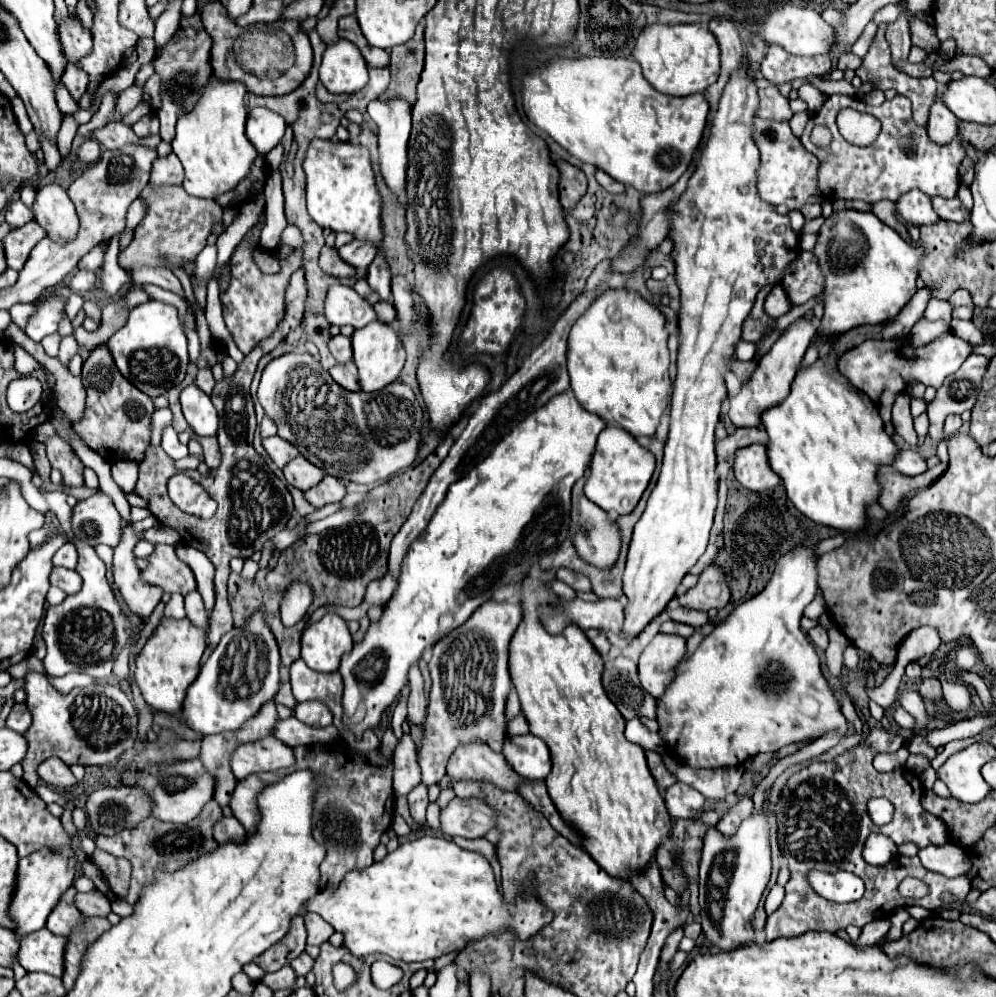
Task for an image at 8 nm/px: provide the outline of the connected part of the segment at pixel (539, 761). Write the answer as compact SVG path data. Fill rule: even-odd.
M535 735L507 737L503 755L513 771L525 779L545 779L551 771L551 755L543 739Z

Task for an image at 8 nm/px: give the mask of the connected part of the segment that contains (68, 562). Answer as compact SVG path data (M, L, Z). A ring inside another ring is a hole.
M65 543L55 555L53 555L53 565L55 567L67 567L75 569L77 567L77 549L73 543Z

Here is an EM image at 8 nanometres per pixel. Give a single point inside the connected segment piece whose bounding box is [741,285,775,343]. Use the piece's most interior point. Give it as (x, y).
(756, 324)

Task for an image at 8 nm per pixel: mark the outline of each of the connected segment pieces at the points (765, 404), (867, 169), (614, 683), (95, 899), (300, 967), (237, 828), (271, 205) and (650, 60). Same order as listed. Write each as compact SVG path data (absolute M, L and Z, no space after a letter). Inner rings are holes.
M799 317L795 323L791 323L785 329L785 333L773 343L773 347L763 357L759 357L753 377L741 385L737 395L729 399L729 419L735 423L735 427L745 427L745 425L757 427L759 413L769 409L769 405L777 405L777 401L785 399L785 393L789 393L789 385L793 381L793 373L801 363L811 339L815 337L815 331L817 329L813 325L813 319Z
M829 95L823 103L823 107L819 111L815 111L811 115L811 121L805 127L805 133L801 137L803 147L817 155L817 157L825 157L825 161L821 161L817 177L819 177L819 191L823 193L825 199L861 199L867 203L875 203L881 199L891 199L895 201L901 193L909 191L909 189L921 189L923 193L927 193L929 197L939 195L939 197L955 197L957 189L959 189L959 165L965 157L965 149L959 141L951 141L945 147L937 147L929 141L927 137L927 129L919 127L913 117L911 117L911 103L907 97L895 95L891 101L885 101L879 107L867 105L863 101L859 101L857 97L849 97L849 95ZM845 107L853 107L857 111L863 113L871 113L873 117L877 117L881 121L881 133L875 139L875 143L867 145L867 147L857 147L847 143L837 129L835 117L841 109ZM823 125L831 131L833 141L827 147L817 147L811 143L811 131L813 127Z
M617 657L605 663L603 687L627 721L641 715L655 719L655 699L641 687L637 665L631 659Z
M93 889L89 893L77 893L75 907L81 913L89 913L89 915L97 915L97 917L105 917L111 911L109 899L97 889Z
M301 953L289 965L293 965L293 969L295 969L297 975L307 975L311 971L311 967L313 967L313 959L307 953Z
M223 817L221 821L217 821L213 825L213 837L217 843L225 843L225 841L243 841L245 839L245 829L241 827L241 823L235 817Z
M273 171L267 177L263 195L267 199L267 205L265 205L267 223L265 223L263 231L261 231L259 245L263 249L267 249L267 251L275 251L281 231L287 227L285 213L283 213L283 193L281 193L281 175L279 175L279 171Z
M701 23L693 25L649 25L637 37L633 47L635 61L643 67L645 79L665 95L693 95L703 93L719 77L719 45Z

